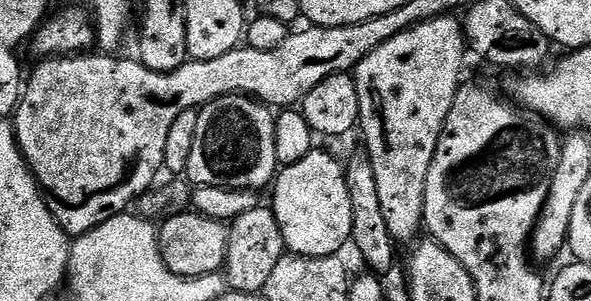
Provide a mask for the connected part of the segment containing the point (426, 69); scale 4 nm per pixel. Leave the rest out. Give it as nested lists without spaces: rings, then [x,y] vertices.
[[[442,16],[432,18],[426,22],[420,22],[418,26],[413,26],[409,30],[399,32],[397,36],[391,36],[391,40],[387,40],[383,44],[379,44],[379,48],[375,48],[375,52],[371,52],[369,56],[361,61],[355,67],[355,77],[357,79],[357,91],[359,92],[359,112],[361,113],[361,121],[359,123],[359,134],[365,137],[364,153],[369,155],[371,164],[375,168],[375,184],[379,188],[379,201],[383,207],[383,216],[387,220],[387,228],[391,231],[394,242],[404,244],[404,242],[412,243],[418,237],[417,233],[422,233],[423,223],[425,221],[425,193],[427,192],[427,172],[431,168],[431,160],[435,156],[435,148],[439,144],[439,136],[443,132],[443,124],[447,120],[447,116],[451,112],[451,104],[455,100],[457,91],[462,85],[461,65],[465,62],[465,50],[467,54],[467,43],[465,40],[465,31],[463,22],[457,16]]]

